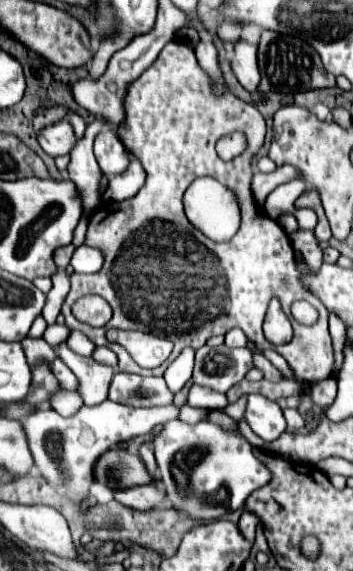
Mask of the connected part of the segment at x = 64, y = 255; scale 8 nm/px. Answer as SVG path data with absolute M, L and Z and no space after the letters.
M73 244L63 246L63 248L57 248L57 250L55 250L55 254L53 254L55 264L57 264L57 266L61 266L61 268L69 266L69 260L71 260L71 256L73 256L73 250L75 250L75 246L73 246Z

